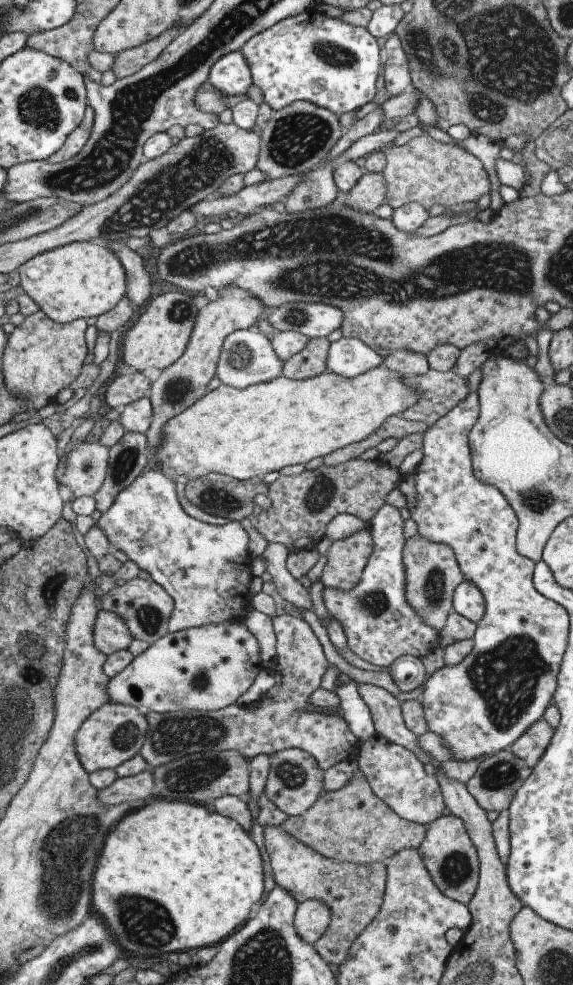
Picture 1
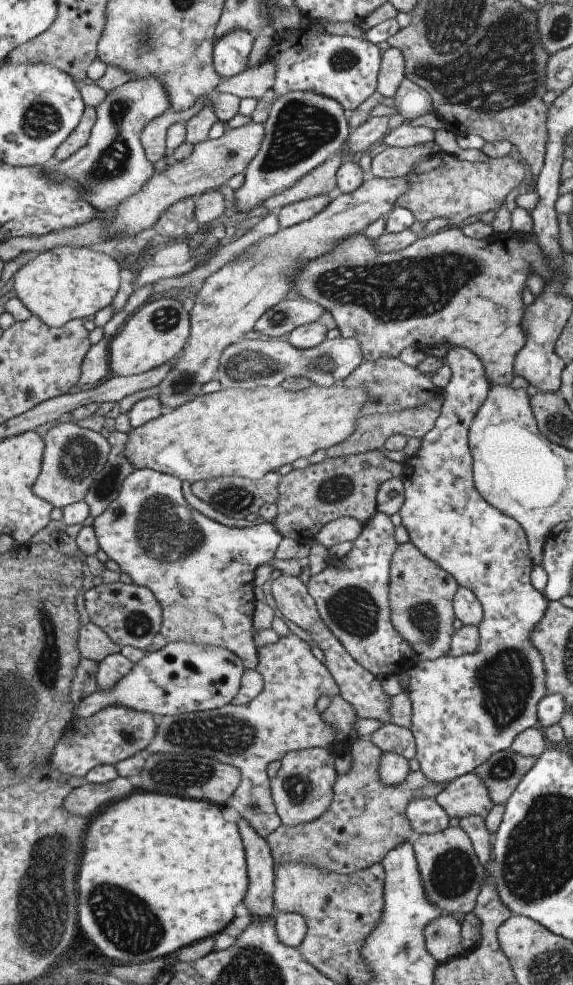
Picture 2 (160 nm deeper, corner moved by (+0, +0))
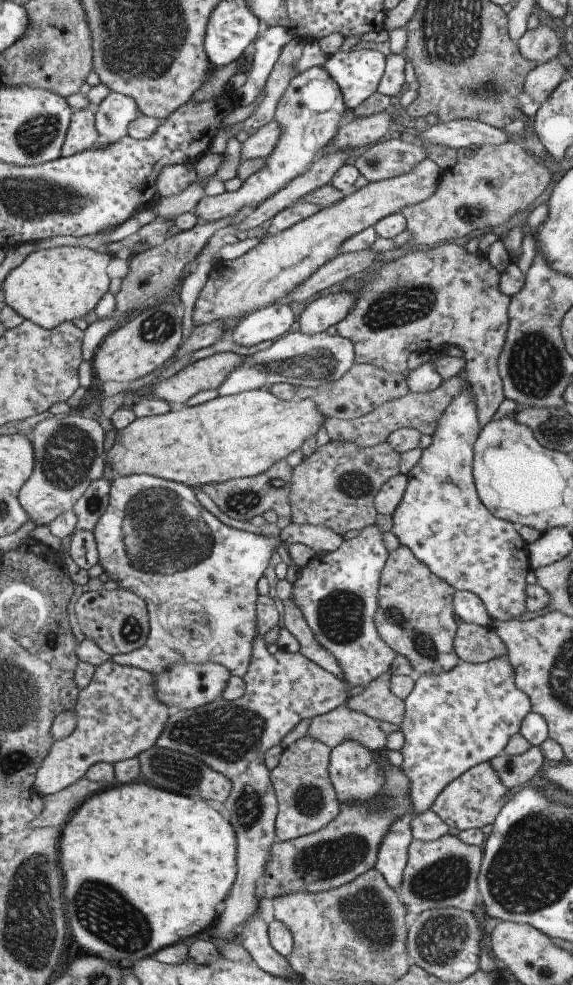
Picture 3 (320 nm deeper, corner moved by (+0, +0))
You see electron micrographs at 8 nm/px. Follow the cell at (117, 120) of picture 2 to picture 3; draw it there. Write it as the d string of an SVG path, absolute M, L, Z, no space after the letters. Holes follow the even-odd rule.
M114 92L107 93L92 111L99 138L97 147L104 147L119 137L127 135L127 124L139 115L133 99Z

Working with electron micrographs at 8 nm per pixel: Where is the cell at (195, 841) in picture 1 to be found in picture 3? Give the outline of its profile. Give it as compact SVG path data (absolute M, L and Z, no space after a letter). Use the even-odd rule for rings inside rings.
M131 782L131 784L112 784L103 790L87 797L66 820L60 828L61 842L61 870L63 870L63 896L67 900L67 924L71 930L73 940L81 946L83 953L97 955L108 961L118 961L123 964L131 964L136 960L153 956L161 948L189 938L209 924L214 924L217 913L215 905L221 902L236 875L236 840L229 821L223 819L203 799L191 800L185 795L164 791L153 785L143 782Z

